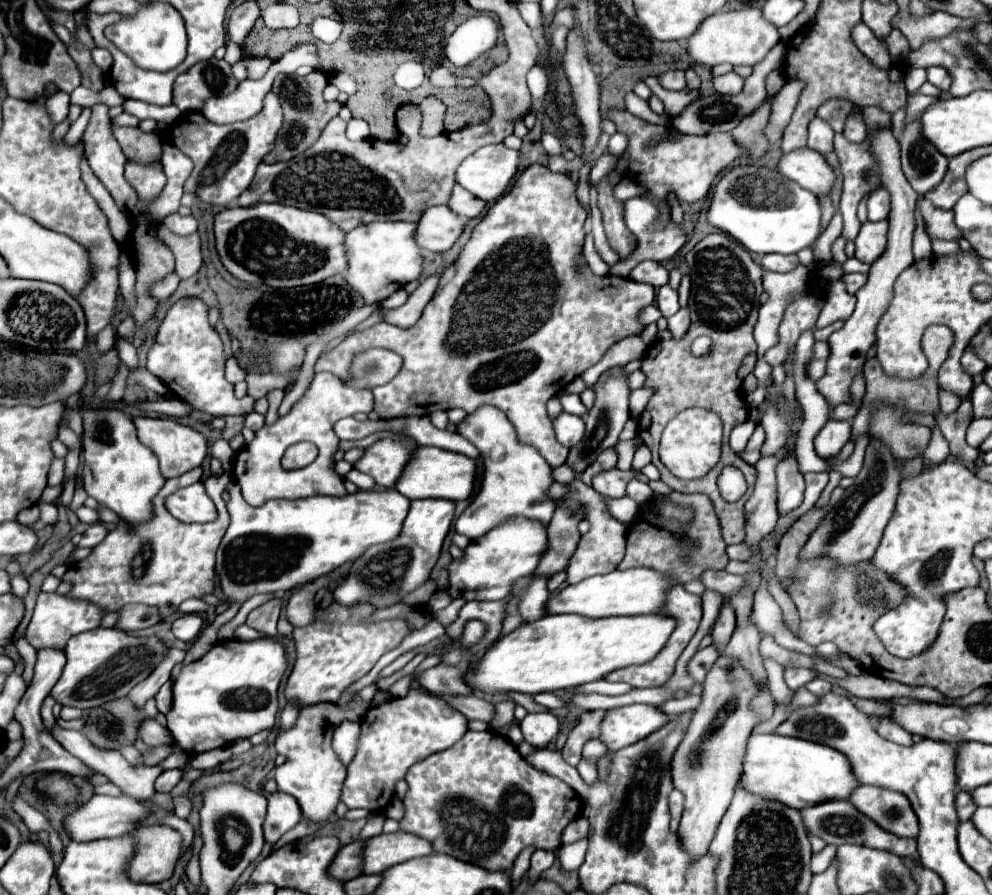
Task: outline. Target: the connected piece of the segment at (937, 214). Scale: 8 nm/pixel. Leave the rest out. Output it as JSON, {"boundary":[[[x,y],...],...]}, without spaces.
{"boundary":[[[919,199],[917,203],[919,213],[927,225],[927,233],[931,237],[941,237],[941,239],[953,239],[957,241],[961,237],[961,231],[953,223],[953,211],[939,209],[927,199]]]}

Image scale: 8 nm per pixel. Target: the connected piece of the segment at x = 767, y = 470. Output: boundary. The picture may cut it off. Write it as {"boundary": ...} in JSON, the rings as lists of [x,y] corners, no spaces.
{"boundary":[[[775,453],[769,457],[761,457],[759,463],[755,465],[759,471],[759,477],[757,477],[753,495],[749,497],[749,501],[745,505],[745,513],[747,513],[745,543],[749,543],[749,545],[757,545],[777,525],[779,511],[777,511],[775,467],[781,459],[783,459],[783,455],[779,457],[779,453]]]}

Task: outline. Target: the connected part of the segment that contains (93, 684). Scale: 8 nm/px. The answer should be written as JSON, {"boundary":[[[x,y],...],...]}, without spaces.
{"boundary":[[[97,627],[85,633],[79,633],[69,639],[65,655],[67,665],[63,669],[61,679],[55,683],[51,695],[69,707],[91,709],[99,707],[107,701],[127,697],[127,693],[143,679],[151,675],[151,671],[167,657],[169,645],[151,635],[151,637],[133,637],[121,629],[105,629]]]}

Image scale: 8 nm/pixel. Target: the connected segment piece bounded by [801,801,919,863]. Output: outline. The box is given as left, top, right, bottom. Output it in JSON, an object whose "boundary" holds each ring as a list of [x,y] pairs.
{"boundary":[[[829,801],[829,803],[819,803],[817,807],[807,807],[805,811],[801,811],[803,815],[803,823],[805,827],[821,837],[825,843],[829,845],[843,845],[843,843],[855,843],[855,845],[865,845],[865,847],[873,847],[873,849],[885,849],[891,851],[899,857],[909,857],[913,863],[919,861],[919,853],[917,853],[917,841],[915,839],[907,839],[907,837],[897,837],[885,829],[881,829],[873,819],[869,819],[867,815],[863,815],[861,811],[857,811],[849,801]]]}

